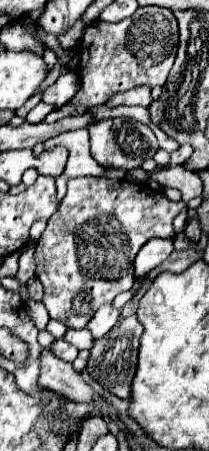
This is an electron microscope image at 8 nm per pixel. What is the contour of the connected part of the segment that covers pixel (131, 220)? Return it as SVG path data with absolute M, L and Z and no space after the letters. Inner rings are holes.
M96 176L70 178L70 180L68 180L68 192L66 192L66 196L64 196L62 202L60 202L58 214L54 214L54 218L50 218L50 222L48 222L46 230L42 232L40 240L36 242L36 250L34 250L34 260L36 260L36 278L38 278L38 280L42 282L42 286L44 286L44 300L42 300L42 304L46 306L50 318L60 320L60 322L66 324L68 328L84 328L84 326L90 322L90 318L94 316L94 312L96 312L100 306L110 304L110 302L112 302L120 292L130 290L130 288L134 286L134 280L136 280L136 276L134 276L134 258L136 258L138 250L140 250L140 248L142 248L150 238L154 238L154 236L172 238L172 236L174 236L172 220L174 220L180 212L186 212L186 210L188 210L188 204L186 204L186 202L182 202L182 200L180 200L180 202L172 202L172 200L168 200L162 192L154 192L146 182L140 182L140 184L138 184L138 182L132 182L132 180L106 180L106 178L96 178ZM80 262L88 262L88 270L84 270ZM104 272L114 272L114 276L112 276L112 278L106 278Z

